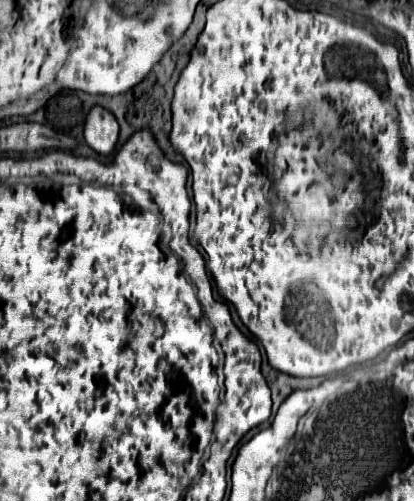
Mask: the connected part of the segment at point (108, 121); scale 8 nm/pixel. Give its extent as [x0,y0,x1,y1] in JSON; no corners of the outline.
[84,105,118,155]

